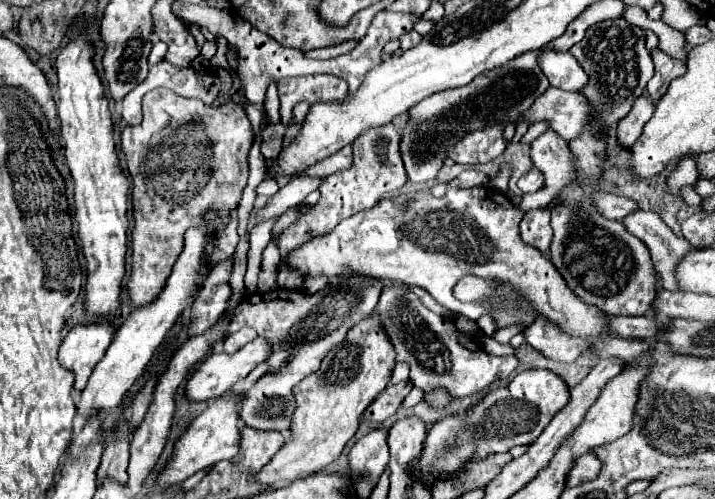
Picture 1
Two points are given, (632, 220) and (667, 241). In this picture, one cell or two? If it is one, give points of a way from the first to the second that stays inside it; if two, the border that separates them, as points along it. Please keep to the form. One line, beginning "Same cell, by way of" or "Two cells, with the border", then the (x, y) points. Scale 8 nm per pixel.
Same cell, by way of (652, 223), (667, 239)

